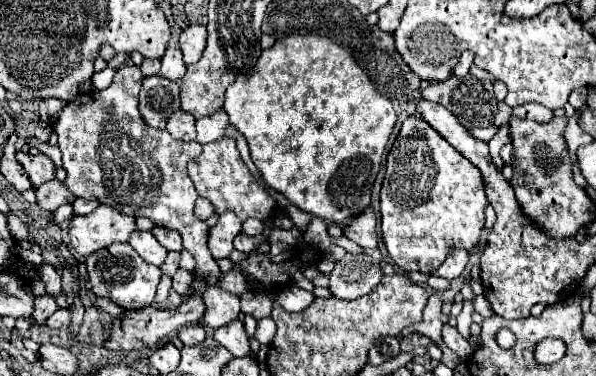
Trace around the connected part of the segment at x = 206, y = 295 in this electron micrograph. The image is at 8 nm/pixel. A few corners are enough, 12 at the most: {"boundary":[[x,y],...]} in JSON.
{"boundary":[[142,72],[78,94],[52,130],[66,186],[178,230],[206,284],[204,322],[240,300],[194,216],[202,144],[146,126]]}

